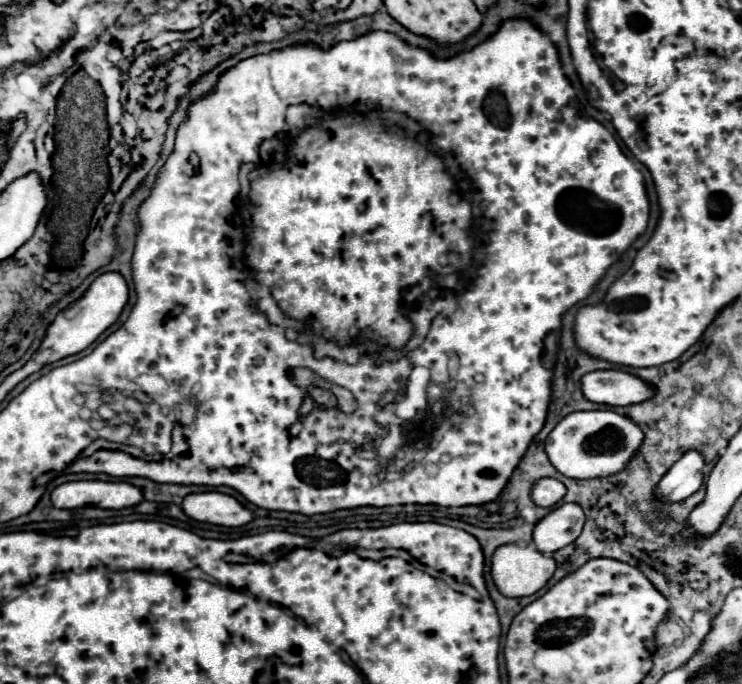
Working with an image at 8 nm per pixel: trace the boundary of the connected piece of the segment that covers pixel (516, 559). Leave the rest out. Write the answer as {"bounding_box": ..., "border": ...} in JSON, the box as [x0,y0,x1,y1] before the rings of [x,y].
{"bounding_box":[490,544,556,598],"border":[[[504,544],[504,546],[496,548],[496,552],[492,556],[490,574],[492,574],[494,584],[500,590],[500,594],[510,596],[510,598],[520,598],[520,596],[530,596],[530,594],[538,592],[542,586],[546,586],[546,582],[552,578],[554,570],[556,570],[554,558],[544,556],[536,548],[518,546],[518,544]]]}

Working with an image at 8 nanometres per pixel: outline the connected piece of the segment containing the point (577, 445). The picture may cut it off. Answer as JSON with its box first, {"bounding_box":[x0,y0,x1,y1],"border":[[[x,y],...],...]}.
{"bounding_box":[548,410,642,480],"border":[[[588,410],[588,412],[572,412],[562,418],[556,428],[548,434],[548,460],[552,466],[576,480],[584,478],[602,478],[620,472],[628,460],[636,454],[642,444],[642,430],[626,416],[620,416],[612,410]]]}

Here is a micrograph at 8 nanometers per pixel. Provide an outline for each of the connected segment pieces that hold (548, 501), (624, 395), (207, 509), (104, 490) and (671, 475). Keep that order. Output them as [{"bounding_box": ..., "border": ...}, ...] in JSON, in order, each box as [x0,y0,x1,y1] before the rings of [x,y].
[{"bounding_box":[532,478,566,508],"border":[[[540,478],[532,486],[532,502],[536,506],[550,508],[558,500],[562,500],[564,494],[566,494],[566,486],[562,482],[558,482],[558,480],[554,480],[554,478]]]},{"bounding_box":[580,370,654,406],"border":[[[622,370],[588,372],[580,378],[580,388],[586,400],[608,406],[638,404],[654,396],[652,386]]]},{"bounding_box":[182,492,252,526],"border":[[[220,492],[188,494],[182,500],[182,510],[192,520],[218,526],[242,526],[252,520],[248,508],[244,508],[236,498]]]},{"bounding_box":[52,482,144,510],"border":[[[66,482],[54,488],[52,504],[56,508],[82,508],[82,506],[98,506],[108,510],[122,510],[136,506],[144,500],[140,488],[128,482]]]},{"bounding_box":[656,450,704,504],"border":[[[696,450],[686,452],[656,484],[656,498],[674,504],[692,496],[702,486],[702,466],[704,460]]]}]

